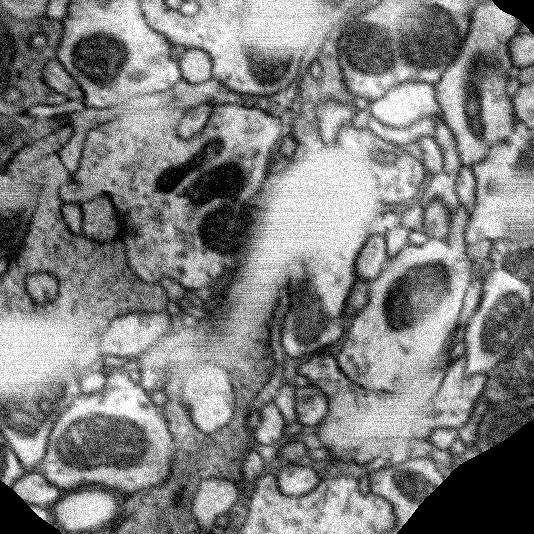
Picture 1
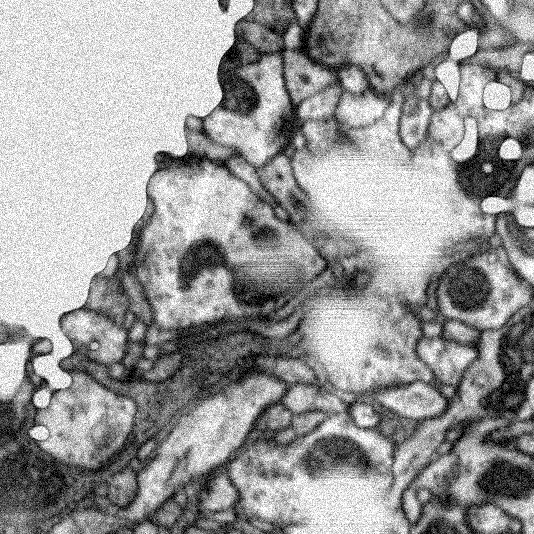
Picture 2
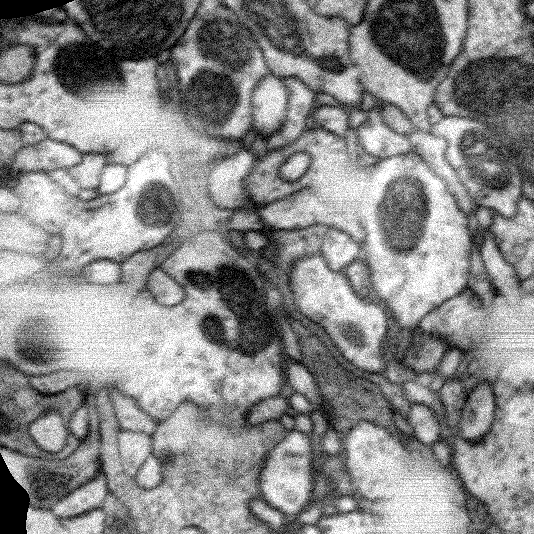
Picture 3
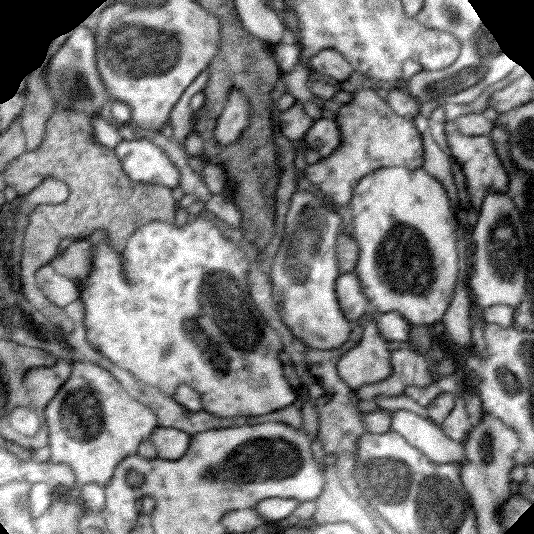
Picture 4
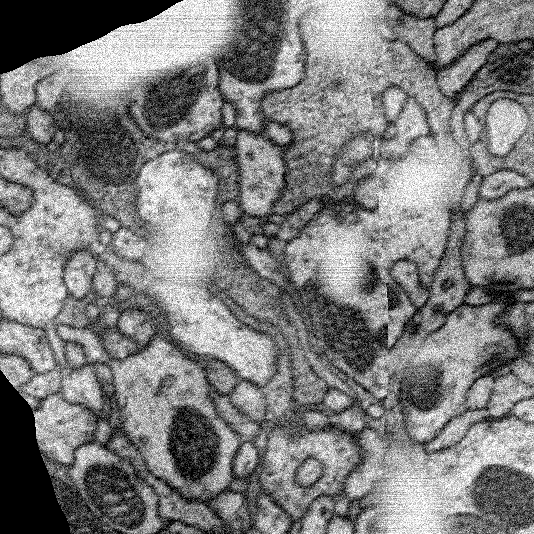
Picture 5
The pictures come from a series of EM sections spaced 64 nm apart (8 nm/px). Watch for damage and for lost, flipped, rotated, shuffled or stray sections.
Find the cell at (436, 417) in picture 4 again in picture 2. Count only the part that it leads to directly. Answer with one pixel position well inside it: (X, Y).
(420, 401)

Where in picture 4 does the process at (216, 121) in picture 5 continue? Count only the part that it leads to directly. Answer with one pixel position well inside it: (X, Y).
(153, 56)

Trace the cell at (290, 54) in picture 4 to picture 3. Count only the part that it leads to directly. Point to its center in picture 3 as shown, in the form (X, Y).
(443, 451)

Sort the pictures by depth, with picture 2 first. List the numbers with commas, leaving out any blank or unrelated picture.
2, 5, 3, 1, 4

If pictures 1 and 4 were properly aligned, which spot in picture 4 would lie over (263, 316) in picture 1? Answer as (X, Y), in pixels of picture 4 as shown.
(268, 215)

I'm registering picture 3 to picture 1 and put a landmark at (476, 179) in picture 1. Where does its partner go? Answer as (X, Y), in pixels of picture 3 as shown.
(368, 92)

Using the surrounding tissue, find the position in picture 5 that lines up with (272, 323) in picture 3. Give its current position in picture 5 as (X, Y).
(302, 305)

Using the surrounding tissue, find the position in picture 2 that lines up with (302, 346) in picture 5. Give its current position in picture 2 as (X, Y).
(257, 331)

